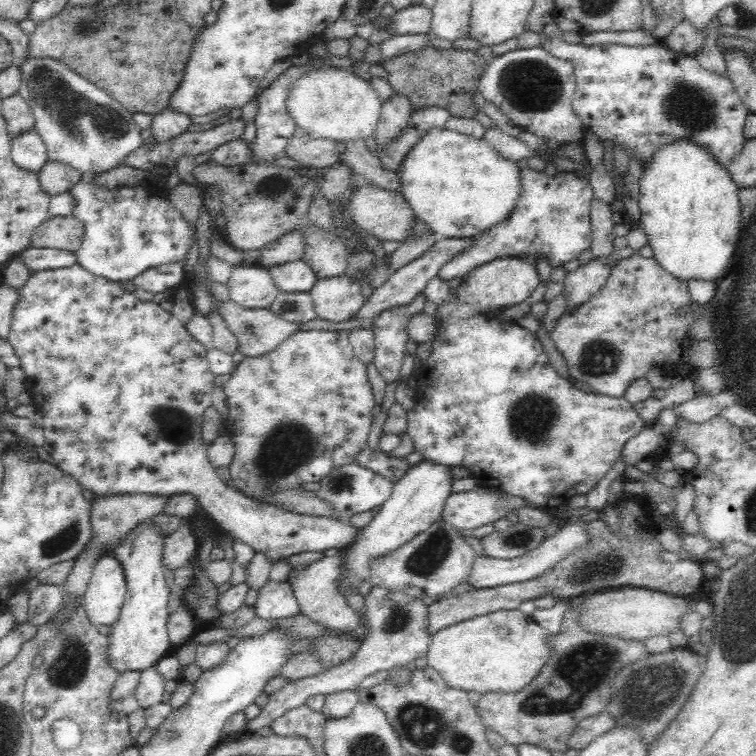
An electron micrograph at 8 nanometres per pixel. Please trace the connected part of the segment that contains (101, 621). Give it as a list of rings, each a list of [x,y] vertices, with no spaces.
[[[110,550],[95,564],[92,579],[84,594],[83,609],[94,627],[110,627],[118,620],[123,607],[126,578]]]

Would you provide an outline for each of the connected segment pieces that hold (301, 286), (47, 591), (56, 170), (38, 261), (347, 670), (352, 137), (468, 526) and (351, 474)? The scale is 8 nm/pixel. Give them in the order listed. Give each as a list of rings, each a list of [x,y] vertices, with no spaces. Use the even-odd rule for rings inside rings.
[[[302,259],[272,265],[267,269],[279,293],[308,293],[317,282],[312,269]]]
[[[39,583],[31,592],[28,621],[40,627],[56,615],[62,605],[63,587],[61,585]]]
[[[48,162],[38,171],[40,185],[50,196],[67,191],[81,180],[81,173],[64,162]]]
[[[32,246],[25,248],[15,257],[28,268],[30,273],[40,270],[68,268],[77,263],[74,252]]]
[[[373,585],[364,598],[367,621],[372,634],[360,644],[360,648],[354,651],[353,657],[326,667],[320,674],[293,680],[283,689],[272,693],[258,716],[246,721],[243,734],[254,734],[260,728],[270,727],[276,718],[282,716],[286,711],[306,704],[317,694],[328,695],[338,691],[356,689],[370,674],[380,672],[380,670],[389,671],[394,666],[410,667],[415,658],[425,656],[432,635],[428,635],[428,631],[426,631],[427,606],[420,599],[404,594],[402,591],[396,592],[382,585]]]
[[[328,68],[310,72],[290,92],[286,107],[296,126],[316,138],[334,142],[364,142],[372,138],[382,112],[382,100],[368,82],[356,76],[351,69]]]
[[[480,484],[474,490],[453,493],[447,499],[441,519],[461,532],[471,533],[474,529],[505,518],[514,508],[536,508],[536,505]]]
[[[357,462],[346,466],[338,466],[332,470],[326,478],[320,480],[321,490],[316,494],[333,505],[337,516],[347,520],[356,513],[372,510],[375,506],[381,506],[390,498],[394,481],[376,474],[373,470],[360,466]]]

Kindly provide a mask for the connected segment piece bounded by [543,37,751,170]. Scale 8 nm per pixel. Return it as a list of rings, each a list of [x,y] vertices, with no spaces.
[[[547,38],[544,42],[543,48],[552,54],[552,57],[560,58],[572,62],[575,74],[575,94],[572,100],[572,108],[574,114],[578,116],[583,124],[583,130],[585,133],[593,134],[600,142],[611,142],[613,147],[622,146],[622,150],[629,161],[638,161],[642,170],[647,168],[649,163],[652,163],[654,156],[663,148],[668,146],[672,142],[678,142],[678,140],[689,140],[695,142],[698,146],[702,146],[702,149],[708,153],[710,158],[714,159],[720,167],[728,170],[729,165],[735,161],[735,159],[742,153],[743,146],[748,138],[744,135],[744,124],[748,114],[751,112],[747,110],[747,106],[739,98],[739,95],[735,92],[732,83],[727,77],[721,74],[716,74],[706,70],[704,67],[693,58],[692,55],[684,54],[682,52],[675,52],[670,48],[667,48],[662,42],[652,44],[652,46],[623,46],[623,45],[599,45],[592,47],[584,47],[582,44],[569,44],[562,40],[562,38]]]

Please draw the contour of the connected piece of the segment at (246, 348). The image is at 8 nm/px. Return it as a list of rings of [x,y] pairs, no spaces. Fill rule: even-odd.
[[[230,300],[216,303],[216,311],[224,315],[228,328],[238,339],[238,350],[248,358],[264,356],[298,331],[297,323],[276,316],[268,308],[250,310]]]

